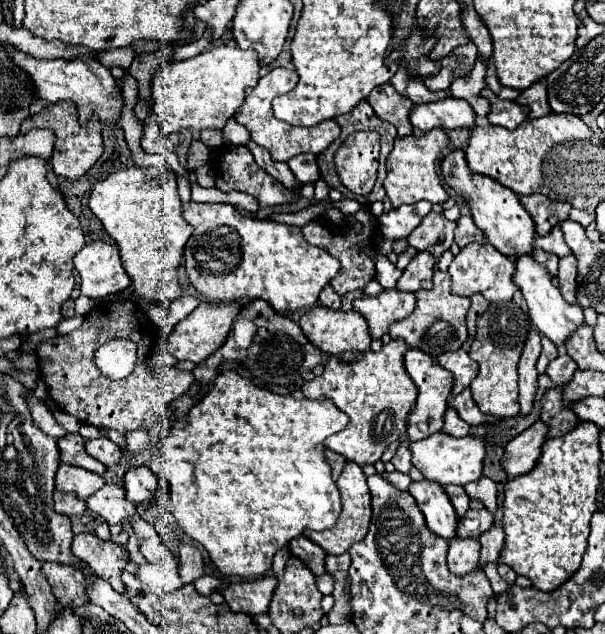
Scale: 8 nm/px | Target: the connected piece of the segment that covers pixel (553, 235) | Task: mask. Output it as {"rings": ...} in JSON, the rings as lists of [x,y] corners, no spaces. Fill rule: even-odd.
{"rings":[[[554,225],[554,227],[550,229],[548,235],[544,235],[544,237],[536,237],[534,245],[540,247],[540,249],[544,249],[544,251],[548,251],[548,253],[558,255],[558,257],[570,255],[570,249],[568,249],[568,245],[566,245],[566,241],[564,241],[564,237],[562,237],[558,225]]]}

